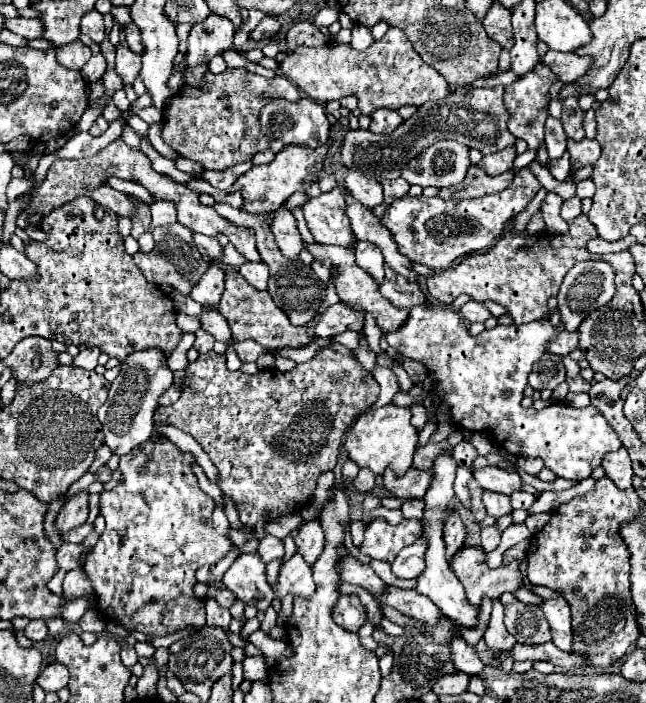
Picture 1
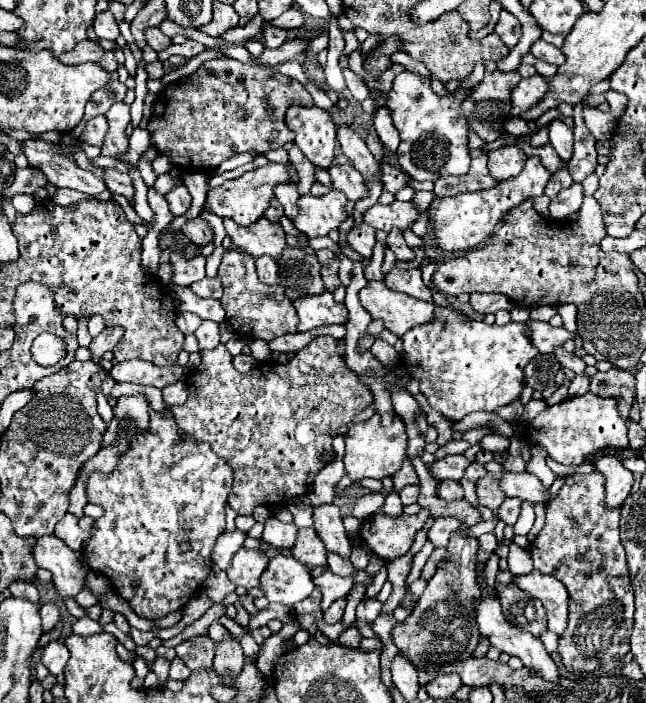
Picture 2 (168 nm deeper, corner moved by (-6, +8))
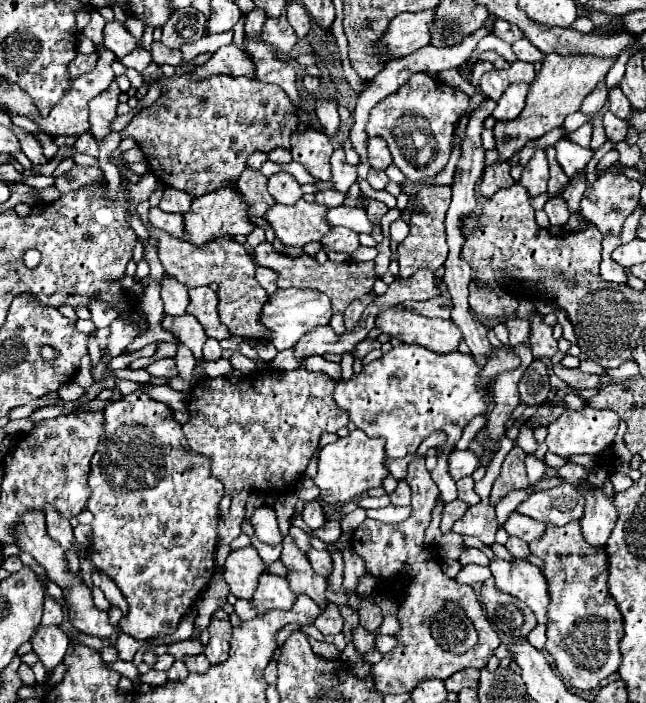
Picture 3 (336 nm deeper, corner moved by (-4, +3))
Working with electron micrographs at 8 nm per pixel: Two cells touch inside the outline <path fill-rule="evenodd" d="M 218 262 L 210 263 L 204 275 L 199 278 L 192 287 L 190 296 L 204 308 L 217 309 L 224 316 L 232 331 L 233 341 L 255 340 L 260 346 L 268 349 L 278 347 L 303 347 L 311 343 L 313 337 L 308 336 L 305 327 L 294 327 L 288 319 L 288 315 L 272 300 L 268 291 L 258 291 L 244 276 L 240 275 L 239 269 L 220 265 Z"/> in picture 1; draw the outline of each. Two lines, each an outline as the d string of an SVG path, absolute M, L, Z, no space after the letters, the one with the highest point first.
M218 262L210 263L207 272L199 278L190 292L190 296L204 308L217 309L225 289L224 266L220 265L221 268L218 268L217 264Z
M226 266L225 289L217 311L224 316L232 331L233 341L255 340L260 346L268 349L278 347L303 347L311 343L313 337L308 336L305 327L294 327L288 315L272 300L268 291L258 291L244 276L240 275L236 267Z

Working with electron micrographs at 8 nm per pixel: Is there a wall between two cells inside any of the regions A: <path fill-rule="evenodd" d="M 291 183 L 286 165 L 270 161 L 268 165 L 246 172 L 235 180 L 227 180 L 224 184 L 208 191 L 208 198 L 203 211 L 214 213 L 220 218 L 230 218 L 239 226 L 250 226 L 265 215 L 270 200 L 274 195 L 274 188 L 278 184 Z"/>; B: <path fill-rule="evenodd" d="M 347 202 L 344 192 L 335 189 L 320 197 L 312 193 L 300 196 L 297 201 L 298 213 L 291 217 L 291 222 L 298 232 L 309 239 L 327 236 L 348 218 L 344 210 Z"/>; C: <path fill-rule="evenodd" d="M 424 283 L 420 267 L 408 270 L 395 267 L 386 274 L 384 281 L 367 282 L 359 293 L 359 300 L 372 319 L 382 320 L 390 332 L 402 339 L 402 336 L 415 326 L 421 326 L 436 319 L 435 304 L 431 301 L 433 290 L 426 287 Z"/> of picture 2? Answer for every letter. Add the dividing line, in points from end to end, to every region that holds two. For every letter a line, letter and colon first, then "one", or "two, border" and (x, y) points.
A: one
B: one
C: two, border (384, 281), (387, 287), (395, 291), (402, 291), (412, 297), (430, 301)

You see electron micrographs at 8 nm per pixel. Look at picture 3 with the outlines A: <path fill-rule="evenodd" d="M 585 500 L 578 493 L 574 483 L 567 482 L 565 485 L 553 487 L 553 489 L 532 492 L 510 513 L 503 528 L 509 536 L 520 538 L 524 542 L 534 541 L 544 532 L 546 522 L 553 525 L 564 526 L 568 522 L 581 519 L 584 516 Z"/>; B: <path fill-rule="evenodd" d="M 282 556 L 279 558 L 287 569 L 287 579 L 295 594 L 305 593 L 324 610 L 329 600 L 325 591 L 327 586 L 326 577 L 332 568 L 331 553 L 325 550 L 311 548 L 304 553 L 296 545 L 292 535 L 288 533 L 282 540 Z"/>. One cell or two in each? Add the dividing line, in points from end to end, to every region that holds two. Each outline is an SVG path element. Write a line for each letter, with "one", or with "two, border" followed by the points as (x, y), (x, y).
A: two, border (515, 511), (530, 516), (545, 523)
B: two, border (307, 553), (307, 559), (311, 568), (325, 578)

